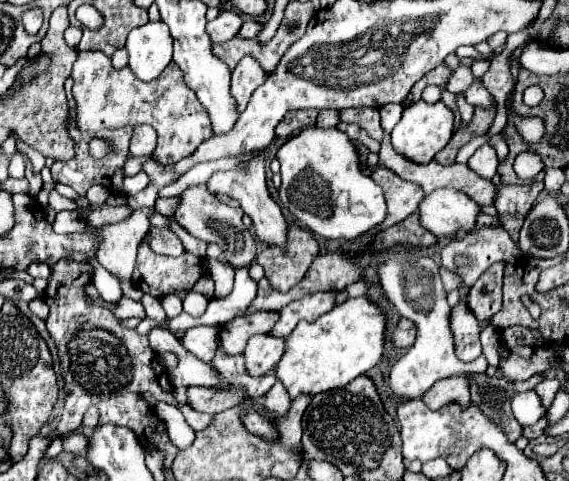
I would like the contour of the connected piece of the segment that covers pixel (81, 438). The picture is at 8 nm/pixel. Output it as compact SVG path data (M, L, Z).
M69 434L63 438L63 448L65 452L73 452L73 454L79 454L83 450L87 450L87 436L85 434Z

